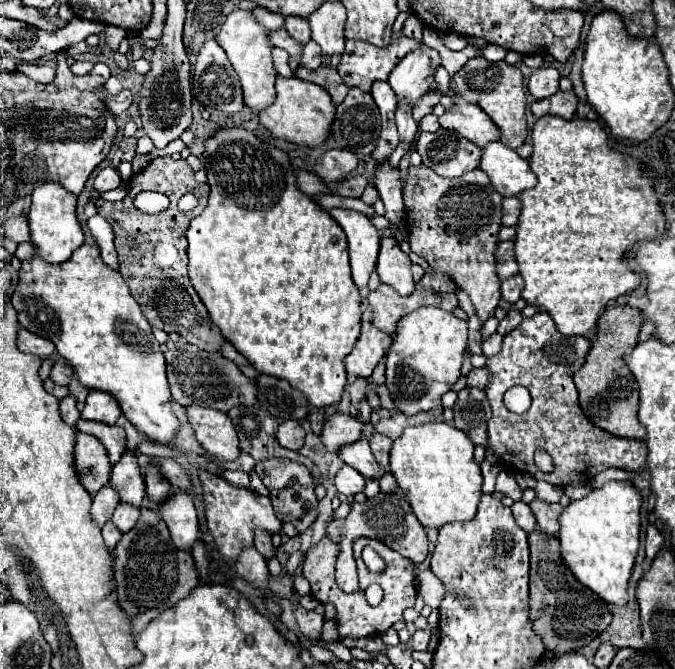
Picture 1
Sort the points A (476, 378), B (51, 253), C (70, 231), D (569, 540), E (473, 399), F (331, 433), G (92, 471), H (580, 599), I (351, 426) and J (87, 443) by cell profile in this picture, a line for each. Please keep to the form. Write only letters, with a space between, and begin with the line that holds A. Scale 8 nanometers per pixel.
A
B C
D
E
F I
G J
H

